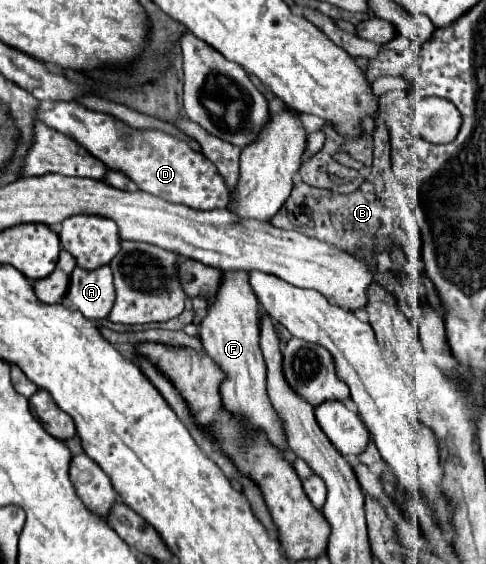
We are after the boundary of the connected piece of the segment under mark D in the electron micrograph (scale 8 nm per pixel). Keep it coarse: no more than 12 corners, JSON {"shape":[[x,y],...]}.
{"shape":[[76,101],[38,107],[138,189],[192,209],[230,203],[216,165],[158,129],[126,135]]}

